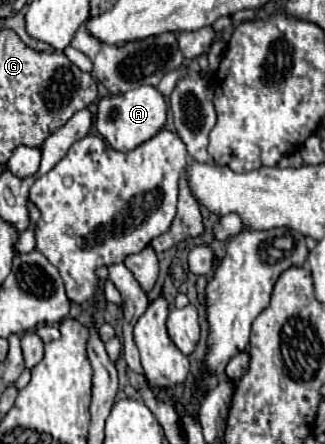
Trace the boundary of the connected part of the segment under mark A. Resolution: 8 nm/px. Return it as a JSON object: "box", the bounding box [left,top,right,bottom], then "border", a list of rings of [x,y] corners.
{"box":[94,86,168,152],"border":[[[140,86],[120,96],[108,96],[100,100],[96,108],[94,126],[114,150],[128,152],[138,144],[150,140],[166,124],[166,112],[168,112],[168,106],[164,102],[164,96],[158,90],[154,86]]]}

